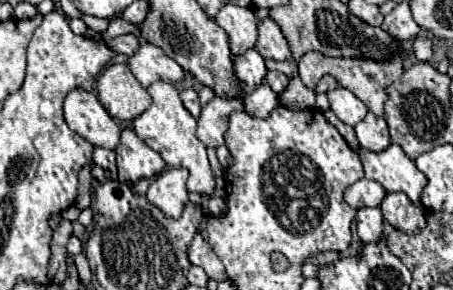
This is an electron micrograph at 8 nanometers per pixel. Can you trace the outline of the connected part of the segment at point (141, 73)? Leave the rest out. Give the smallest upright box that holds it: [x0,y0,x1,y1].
[128,41,184,87]

